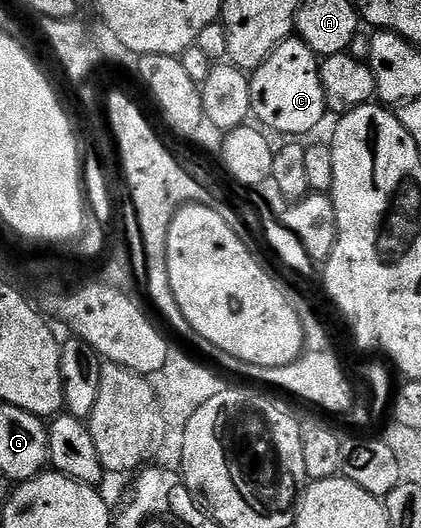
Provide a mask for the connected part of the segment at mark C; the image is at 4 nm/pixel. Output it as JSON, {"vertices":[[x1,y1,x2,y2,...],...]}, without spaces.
{"vertices":[[291,37,276,45,276,49,264,62,250,75,250,92,252,93,252,105,250,106,253,118,263,128,271,132,279,131,282,137,302,137,309,131,314,131,322,123,322,118,328,115,326,98,324,97,324,85,320,81,320,57,303,39]]}

